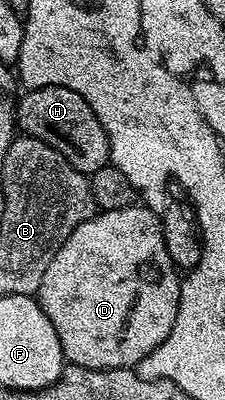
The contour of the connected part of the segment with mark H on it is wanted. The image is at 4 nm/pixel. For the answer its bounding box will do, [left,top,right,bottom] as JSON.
[17,86,111,176]

